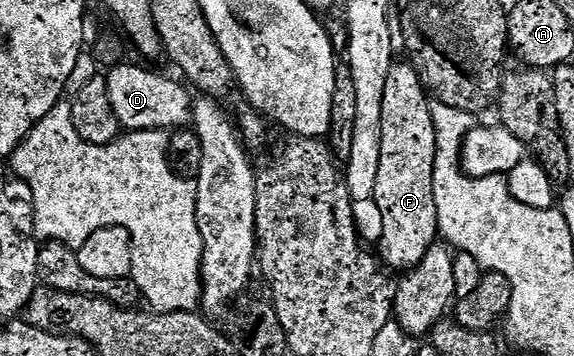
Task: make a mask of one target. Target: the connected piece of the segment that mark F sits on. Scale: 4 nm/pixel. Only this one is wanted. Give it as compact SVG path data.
M410 61L391 65L389 80L385 80L385 100L381 100L381 168L377 168L375 203L381 208L383 221L377 254L392 271L406 272L421 264L440 237L433 200L437 136L431 103L429 91Z

